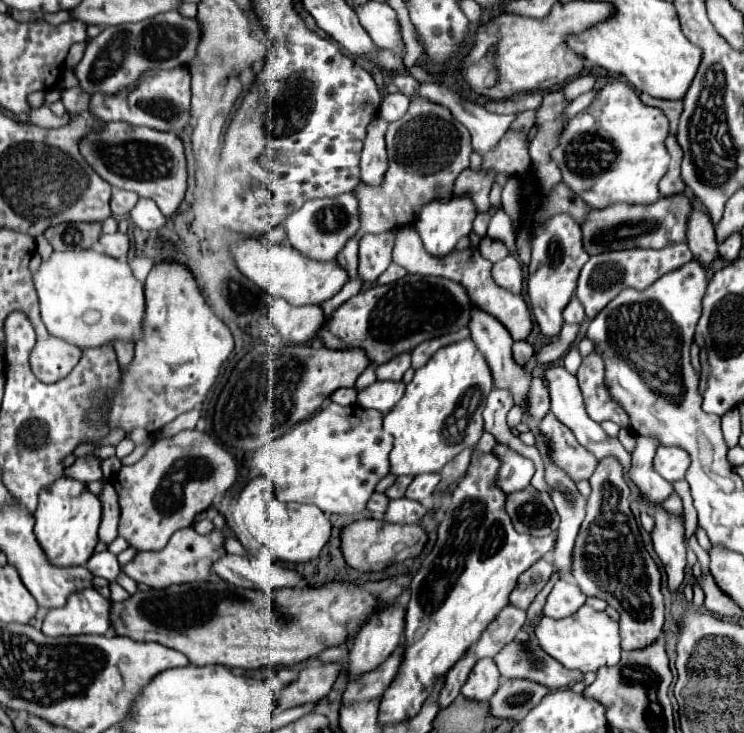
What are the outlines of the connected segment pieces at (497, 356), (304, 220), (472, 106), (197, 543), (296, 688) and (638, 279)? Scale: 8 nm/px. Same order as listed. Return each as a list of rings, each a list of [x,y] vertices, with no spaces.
[[[474,307],[474,315],[472,315],[472,321],[470,321],[470,331],[472,331],[472,341],[482,351],[482,355],[484,355],[490,371],[492,371],[492,377],[494,377],[496,387],[498,389],[508,389],[514,395],[516,405],[520,405],[524,409],[532,375],[526,375],[526,371],[522,371],[522,367],[514,363],[512,349],[510,349],[512,343],[514,343],[514,339],[510,335],[510,331],[506,331],[506,327],[502,323],[498,323],[498,319],[494,319],[492,315],[480,311],[478,307]]]
[[[344,193],[330,199],[312,199],[294,211],[284,221],[286,241],[298,249],[302,255],[314,261],[332,261],[336,253],[346,245],[346,241],[358,231],[358,201],[352,193]]]
[[[422,83],[422,85],[418,85],[418,93],[426,95],[434,103],[450,107],[452,115],[462,125],[466,125],[466,129],[470,131],[472,147],[480,157],[484,157],[486,153],[490,153],[498,145],[498,141],[502,139],[502,135],[506,133],[510,123],[516,119],[516,115],[490,113],[482,105],[466,101],[458,93],[448,91],[444,85]]]
[[[186,527],[176,531],[162,551],[140,551],[130,563],[122,565],[122,573],[132,577],[136,583],[146,583],[152,589],[162,589],[190,581],[208,581],[210,563],[214,563],[218,555],[226,553],[222,541],[224,535],[218,529],[214,529],[210,535],[198,535],[192,527]]]
[[[316,663],[316,665],[304,667],[300,671],[298,679],[284,685],[282,691],[278,693],[276,711],[284,711],[284,709],[320,701],[330,691],[332,683],[336,681],[336,675],[338,675],[336,663],[330,663],[330,665]]]
[[[668,243],[660,251],[656,251],[656,249],[624,249],[624,251],[608,251],[602,255],[594,255],[588,259],[588,263],[580,271],[576,297],[584,305],[586,317],[594,319],[594,315],[598,311],[602,311],[602,307],[606,307],[606,303],[610,303],[622,289],[626,289],[626,287],[646,289],[652,283],[656,283],[662,275],[686,265],[692,259],[694,259],[694,255],[686,247],[686,243]]]

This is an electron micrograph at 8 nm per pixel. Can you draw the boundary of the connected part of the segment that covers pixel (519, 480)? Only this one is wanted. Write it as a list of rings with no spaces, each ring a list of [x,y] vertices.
[[[496,443],[492,453],[498,457],[500,461],[500,469],[498,469],[498,477],[496,477],[496,487],[502,489],[504,493],[510,491],[522,491],[530,485],[532,479],[532,461],[522,457],[520,453],[516,453],[514,449]]]

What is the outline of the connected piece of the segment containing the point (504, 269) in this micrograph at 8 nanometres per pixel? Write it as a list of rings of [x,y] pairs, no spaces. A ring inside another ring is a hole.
[[[508,255],[506,259],[494,263],[494,267],[492,267],[492,277],[494,277],[494,281],[496,281],[500,287],[508,289],[508,291],[514,293],[514,295],[518,295],[518,293],[522,291],[520,263],[518,263],[518,259],[512,257],[512,255]]]

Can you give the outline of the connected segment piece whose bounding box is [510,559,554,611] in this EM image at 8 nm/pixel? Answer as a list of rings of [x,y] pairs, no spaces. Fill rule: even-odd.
[[[544,559],[534,563],[534,567],[530,567],[530,571],[524,571],[522,577],[518,579],[514,591],[510,593],[510,605],[516,609],[522,609],[522,611],[528,611],[530,603],[548,583],[552,571],[554,571],[554,567]]]

